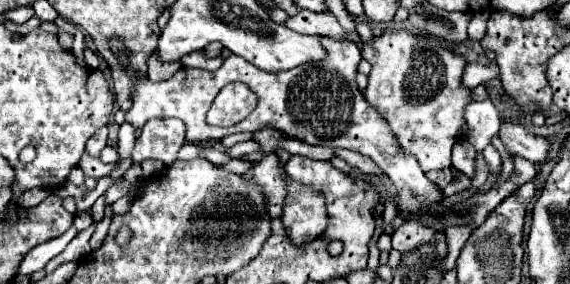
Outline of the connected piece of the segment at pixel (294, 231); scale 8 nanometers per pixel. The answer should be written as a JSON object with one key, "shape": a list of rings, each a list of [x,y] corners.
{"shape":[[[284,172],[282,176],[288,185],[282,223],[288,239],[296,247],[302,247],[324,233],[328,225],[326,201],[320,191],[306,187],[298,181],[292,181]]]}

